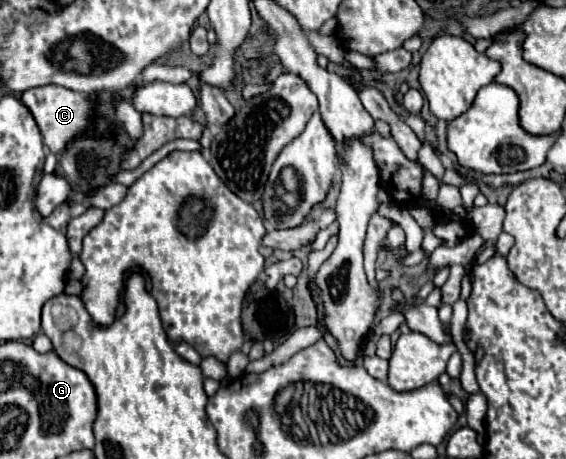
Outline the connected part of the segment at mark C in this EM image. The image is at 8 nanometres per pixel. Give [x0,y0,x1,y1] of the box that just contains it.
[20,86,92,156]

